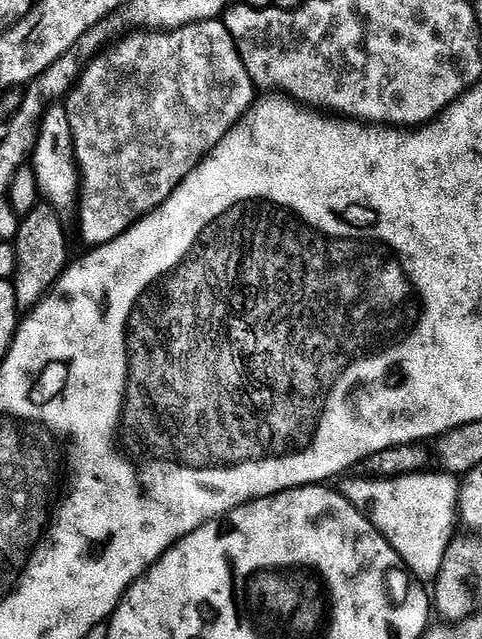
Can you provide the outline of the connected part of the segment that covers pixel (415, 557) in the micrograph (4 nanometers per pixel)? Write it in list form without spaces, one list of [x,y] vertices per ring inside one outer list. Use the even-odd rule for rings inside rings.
[[[435,471],[416,472],[413,476],[392,476],[389,480],[356,480],[346,488],[348,499],[366,513],[374,527],[388,539],[409,572],[421,582],[435,581],[442,570],[449,545],[453,543],[452,531],[455,530],[456,524],[458,525],[461,481],[455,475]]]

